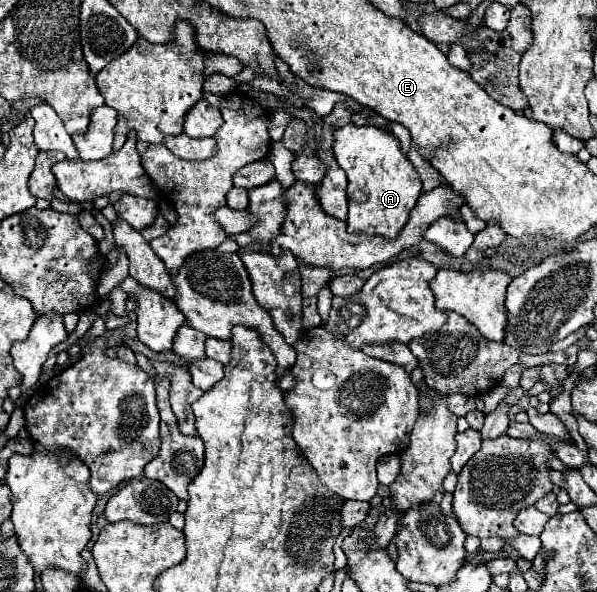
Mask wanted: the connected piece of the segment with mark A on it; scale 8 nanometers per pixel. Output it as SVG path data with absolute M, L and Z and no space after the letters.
M347 124L335 130L333 152L349 180L347 232L395 240L421 196L421 178L413 164L403 156L399 140L375 126Z

